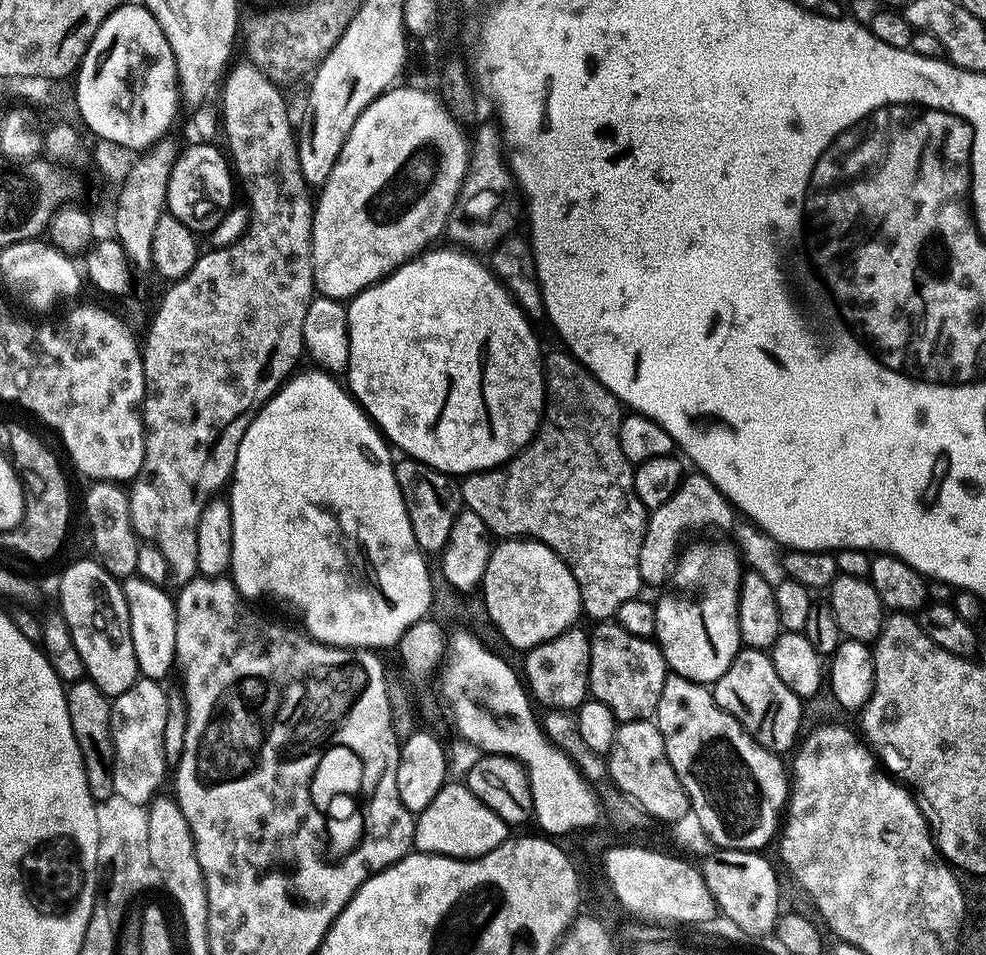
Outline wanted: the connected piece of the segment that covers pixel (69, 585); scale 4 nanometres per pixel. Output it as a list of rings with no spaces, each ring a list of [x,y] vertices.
[[[95,558],[76,560],[60,576],[58,612],[63,616],[74,638],[74,646],[78,646],[78,654],[82,654],[87,679],[92,680],[94,686],[98,686],[98,690],[102,690],[102,694],[109,698],[126,694],[126,690],[130,690],[130,686],[134,686],[134,682],[140,676],[140,667],[134,658],[134,638],[130,638],[130,614],[121,581],[115,580]]]

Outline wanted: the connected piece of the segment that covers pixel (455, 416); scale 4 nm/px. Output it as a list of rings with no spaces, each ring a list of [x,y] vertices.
[[[440,248],[437,252],[421,252],[415,260],[406,261],[377,284],[372,284],[347,301],[349,362],[346,369],[346,387],[393,449],[401,448],[405,457],[422,462],[439,472],[447,472],[453,478],[463,478],[471,472],[486,472],[490,468],[499,468],[532,441],[536,431],[540,429],[544,415],[544,361],[542,351],[540,352],[540,340],[532,329],[533,321],[516,305],[515,298],[496,279],[491,267],[487,263],[479,264],[476,261],[479,259],[467,251],[448,248]]]

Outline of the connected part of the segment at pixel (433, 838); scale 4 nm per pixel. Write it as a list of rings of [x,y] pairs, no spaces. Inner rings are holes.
[[[445,782],[442,790],[438,790],[438,794],[434,794],[434,802],[430,802],[430,806],[426,806],[426,810],[422,810],[415,817],[416,833],[412,842],[417,852],[428,852],[431,856],[452,856],[455,860],[474,860],[478,856],[486,855],[490,850],[494,850],[509,839],[510,826],[505,820],[498,818],[498,814],[494,814],[494,810],[490,810],[490,806],[483,804],[468,789],[467,783],[452,783]]]

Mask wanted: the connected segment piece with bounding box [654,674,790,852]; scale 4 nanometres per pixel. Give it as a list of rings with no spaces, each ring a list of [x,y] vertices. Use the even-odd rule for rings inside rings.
[[[668,675],[662,686],[662,698],[658,698],[654,722],[664,739],[666,758],[670,758],[670,766],[674,766],[674,774],[678,774],[686,790],[690,808],[698,814],[702,829],[713,845],[717,849],[755,852],[766,849],[771,840],[773,843],[790,795],[790,776],[785,761],[783,764],[777,753],[763,748],[733,716],[726,714],[726,710],[714,702],[711,687],[690,678]]]

